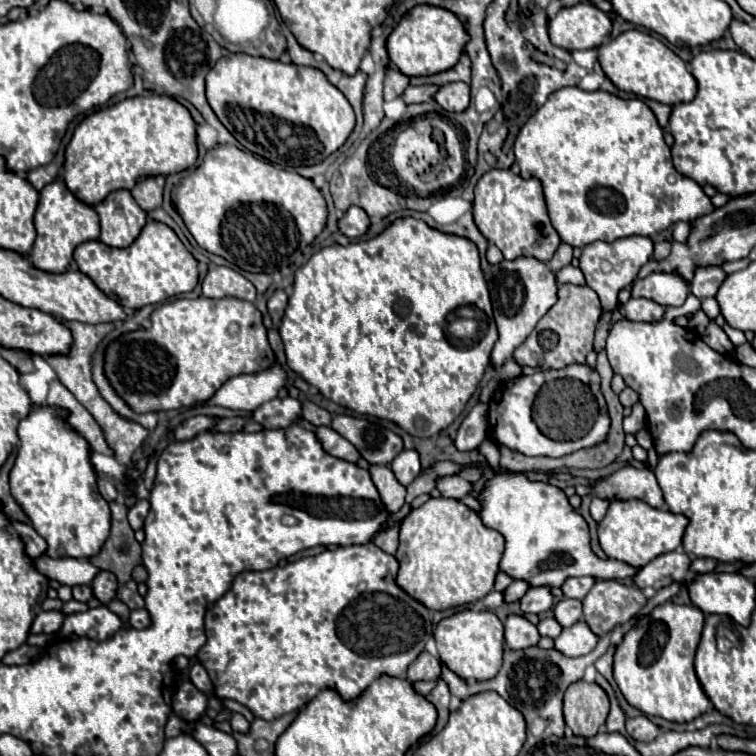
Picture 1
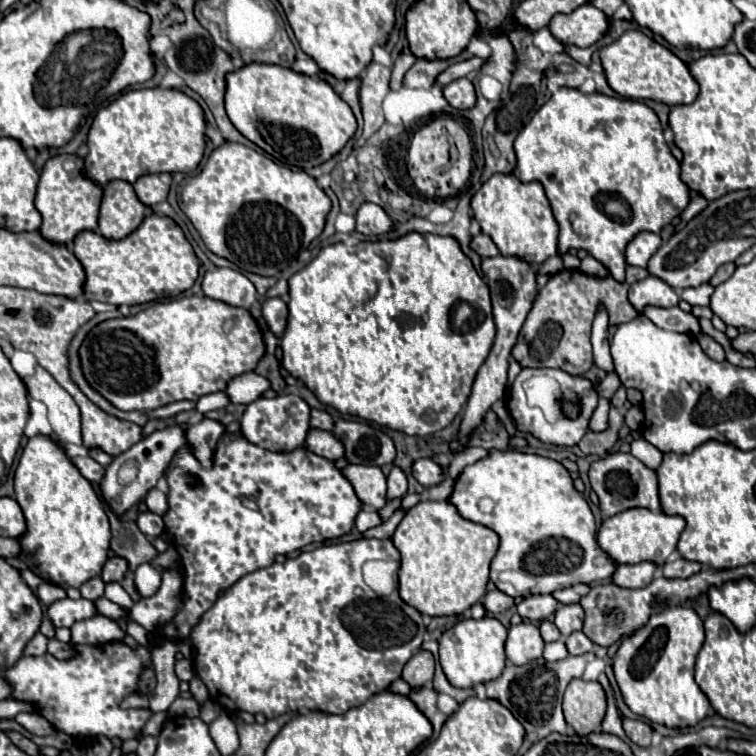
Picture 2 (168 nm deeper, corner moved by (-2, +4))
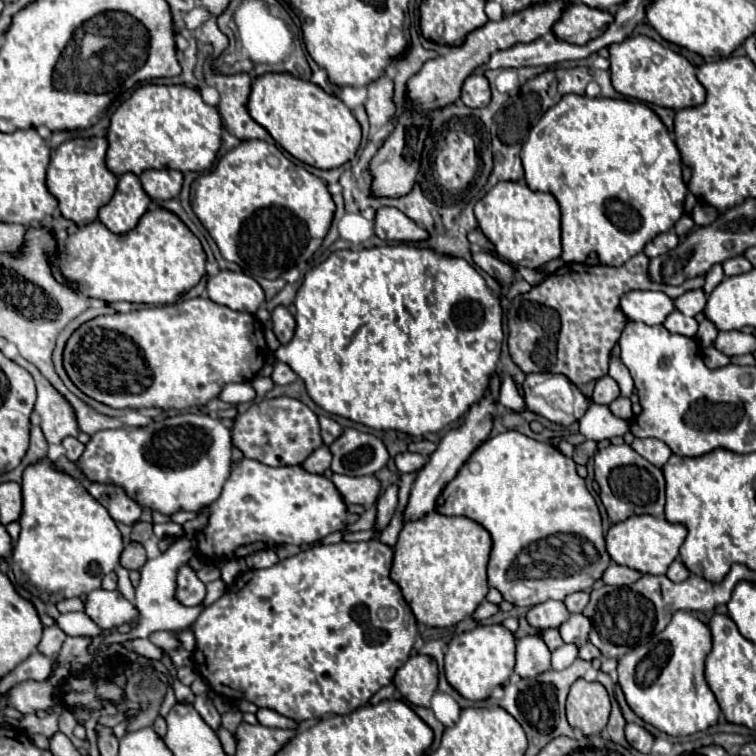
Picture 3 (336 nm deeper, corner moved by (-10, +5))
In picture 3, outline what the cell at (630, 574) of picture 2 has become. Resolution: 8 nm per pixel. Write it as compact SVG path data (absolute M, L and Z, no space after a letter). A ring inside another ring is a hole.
M610 564L604 574L602 574L602 582L604 584L612 584L612 586L628 586L630 582L636 582L642 574L628 568L628 566L620 566L620 564Z

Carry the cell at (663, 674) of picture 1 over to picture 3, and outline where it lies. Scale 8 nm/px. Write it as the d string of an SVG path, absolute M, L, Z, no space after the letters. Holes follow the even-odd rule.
M678 610L666 630L656 634L650 644L638 646L618 660L618 684L632 712L670 736L690 736L714 726L720 706L704 680L704 660L710 650L708 626L694 614Z

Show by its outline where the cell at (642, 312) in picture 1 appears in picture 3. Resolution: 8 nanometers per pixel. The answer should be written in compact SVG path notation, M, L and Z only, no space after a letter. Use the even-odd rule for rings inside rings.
M674 310L666 320L664 320L664 326L666 330L674 332L674 334L682 334L682 336L688 336L688 338L694 338L696 330L698 330L698 322L694 318L688 318L684 316L682 312Z

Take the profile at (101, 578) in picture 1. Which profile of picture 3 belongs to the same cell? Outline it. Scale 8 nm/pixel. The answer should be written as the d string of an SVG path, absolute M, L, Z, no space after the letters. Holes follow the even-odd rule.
M130 542L124 548L124 552L120 556L120 562L128 570L140 570L144 566L144 562L146 562L146 550L144 550L144 546L138 544L138 542Z

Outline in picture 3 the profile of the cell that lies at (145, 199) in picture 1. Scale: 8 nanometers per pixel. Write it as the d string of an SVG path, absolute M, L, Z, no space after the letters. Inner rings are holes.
M146 170L140 174L140 182L150 198L170 200L180 194L182 172L180 170Z

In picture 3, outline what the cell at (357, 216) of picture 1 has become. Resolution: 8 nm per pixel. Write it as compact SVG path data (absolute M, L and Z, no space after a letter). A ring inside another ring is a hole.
M380 208L376 212L374 224L376 224L376 236L388 242L428 240L428 232L398 208Z

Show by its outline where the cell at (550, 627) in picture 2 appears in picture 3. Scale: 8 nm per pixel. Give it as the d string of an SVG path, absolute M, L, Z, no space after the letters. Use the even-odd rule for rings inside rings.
M544 630L540 636L542 636L542 640L546 642L546 646L550 648L550 652L556 650L556 648L560 648L560 646L564 644L562 638L560 638L560 634L558 634L558 630Z

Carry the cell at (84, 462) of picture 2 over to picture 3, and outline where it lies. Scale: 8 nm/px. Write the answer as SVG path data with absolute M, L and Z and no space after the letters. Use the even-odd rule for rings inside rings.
M72 436L64 438L60 444L66 448L66 458L68 458L68 460L72 460L72 462L76 462L76 460L80 458L82 450L84 450L84 444L82 444L82 442L78 442L78 438L72 438Z

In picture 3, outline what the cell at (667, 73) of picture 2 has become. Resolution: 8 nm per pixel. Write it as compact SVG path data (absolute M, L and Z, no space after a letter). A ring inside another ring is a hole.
M630 36L620 44L612 44L608 60L612 86L626 98L672 110L700 106L706 100L706 90L696 78L696 68L684 56L648 36Z

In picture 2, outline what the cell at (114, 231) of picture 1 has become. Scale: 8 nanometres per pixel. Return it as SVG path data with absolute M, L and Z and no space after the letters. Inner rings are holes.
M110 181L104 187L98 229L106 239L128 237L142 221L146 207L126 181Z

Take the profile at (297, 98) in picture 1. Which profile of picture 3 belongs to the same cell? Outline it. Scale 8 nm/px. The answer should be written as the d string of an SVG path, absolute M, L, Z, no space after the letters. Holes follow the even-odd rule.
M264 74L254 80L250 102L250 116L264 126L270 136L300 162L330 170L346 164L356 156L360 146L360 124L342 100L326 94L320 86L294 78L290 74Z

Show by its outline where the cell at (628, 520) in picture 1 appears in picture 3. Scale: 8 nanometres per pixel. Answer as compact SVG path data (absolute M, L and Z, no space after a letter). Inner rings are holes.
M630 516L624 522L614 524L606 534L606 550L616 564L628 566L642 574L666 574L672 560L678 556L678 550L686 538L686 528L682 524L670 524L664 518L654 516Z

